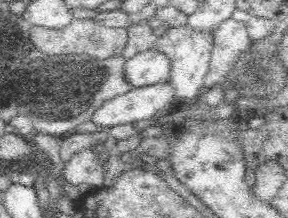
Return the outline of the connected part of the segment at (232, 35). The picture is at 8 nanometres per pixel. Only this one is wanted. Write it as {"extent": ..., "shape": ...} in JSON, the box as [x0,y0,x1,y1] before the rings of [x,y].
{"extent":[203,17,252,91],"shape":[[[231,17],[223,20],[215,32],[208,72],[204,76],[203,91],[223,86],[236,68],[239,58],[252,44],[245,23]]]}

